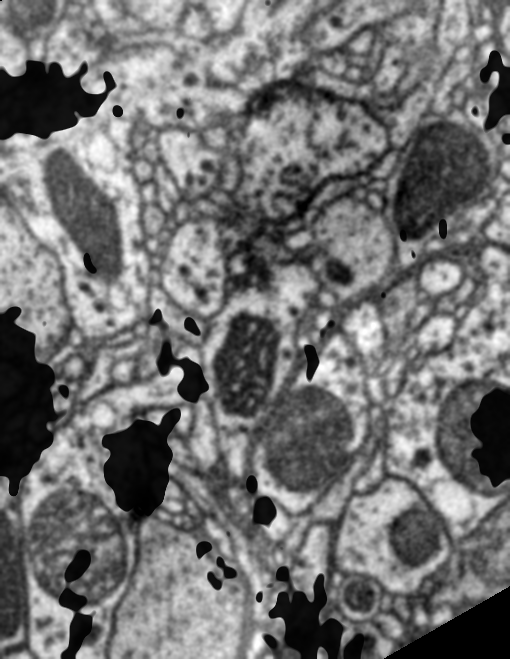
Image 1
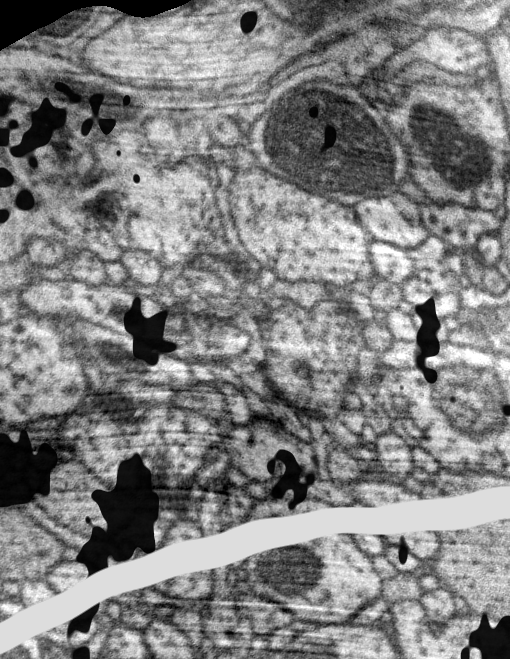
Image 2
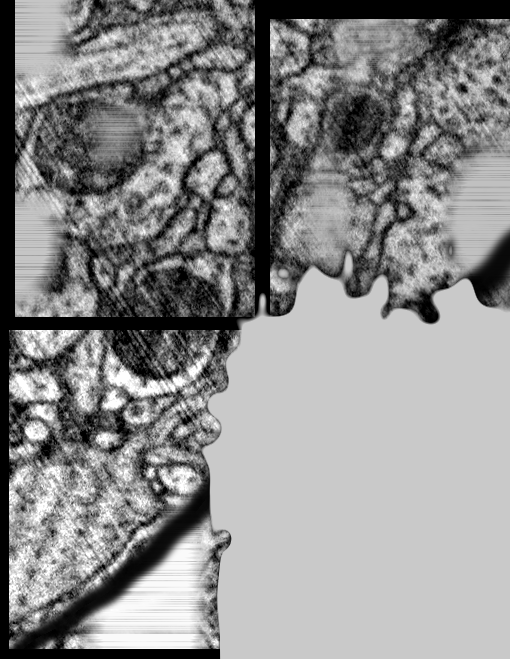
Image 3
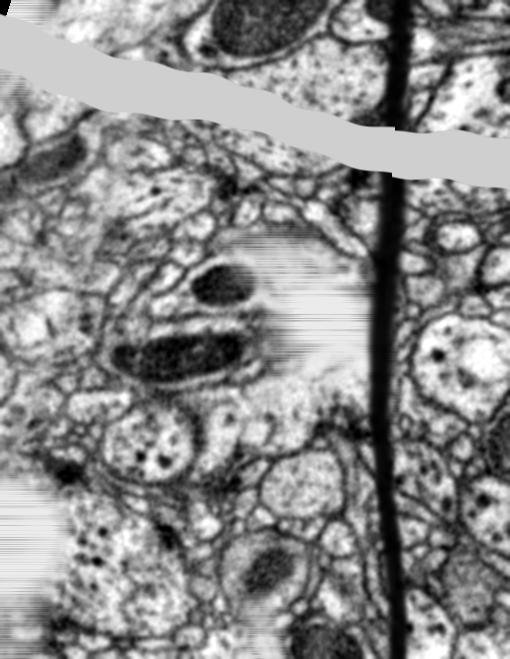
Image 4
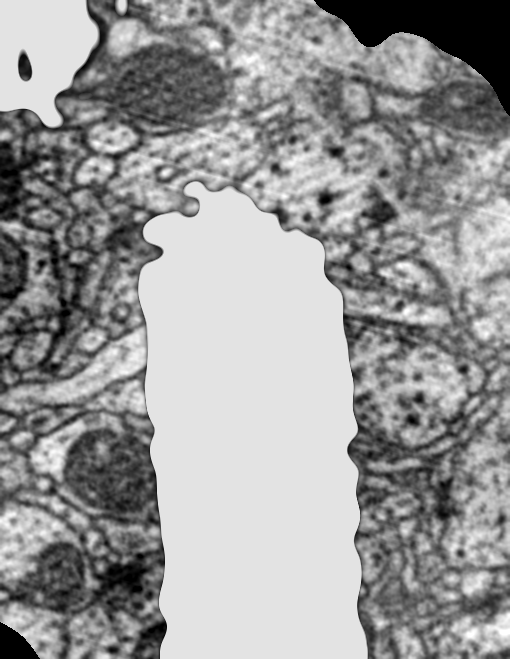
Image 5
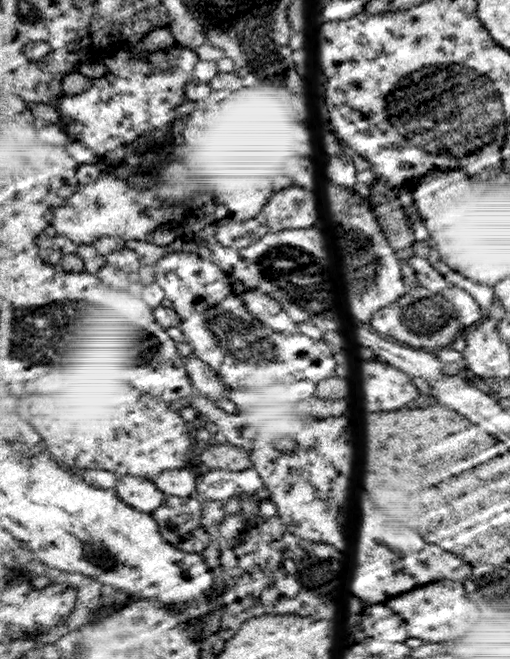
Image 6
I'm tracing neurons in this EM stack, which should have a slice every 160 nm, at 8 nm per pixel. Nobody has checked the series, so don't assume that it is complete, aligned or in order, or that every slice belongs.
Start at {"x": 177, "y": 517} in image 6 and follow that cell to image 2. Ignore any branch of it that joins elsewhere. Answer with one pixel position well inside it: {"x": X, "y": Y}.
{"x": 436, "y": 286}

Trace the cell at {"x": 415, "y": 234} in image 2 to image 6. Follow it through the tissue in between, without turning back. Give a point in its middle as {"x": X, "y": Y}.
{"x": 136, "y": 492}

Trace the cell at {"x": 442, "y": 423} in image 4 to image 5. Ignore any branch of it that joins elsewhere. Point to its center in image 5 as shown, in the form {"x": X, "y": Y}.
{"x": 143, "y": 537}

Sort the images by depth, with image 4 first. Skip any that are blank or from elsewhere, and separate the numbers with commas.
4, 2, 5, 3, 1, 6

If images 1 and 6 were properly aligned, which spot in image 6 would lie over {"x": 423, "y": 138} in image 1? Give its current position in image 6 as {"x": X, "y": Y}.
{"x": 201, "y": 10}

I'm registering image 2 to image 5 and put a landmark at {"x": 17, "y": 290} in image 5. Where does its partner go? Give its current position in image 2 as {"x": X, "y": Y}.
{"x": 417, "y": 397}

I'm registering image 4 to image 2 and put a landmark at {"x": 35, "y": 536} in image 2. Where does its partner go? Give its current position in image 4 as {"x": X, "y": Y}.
{"x": 278, "y": 545}

